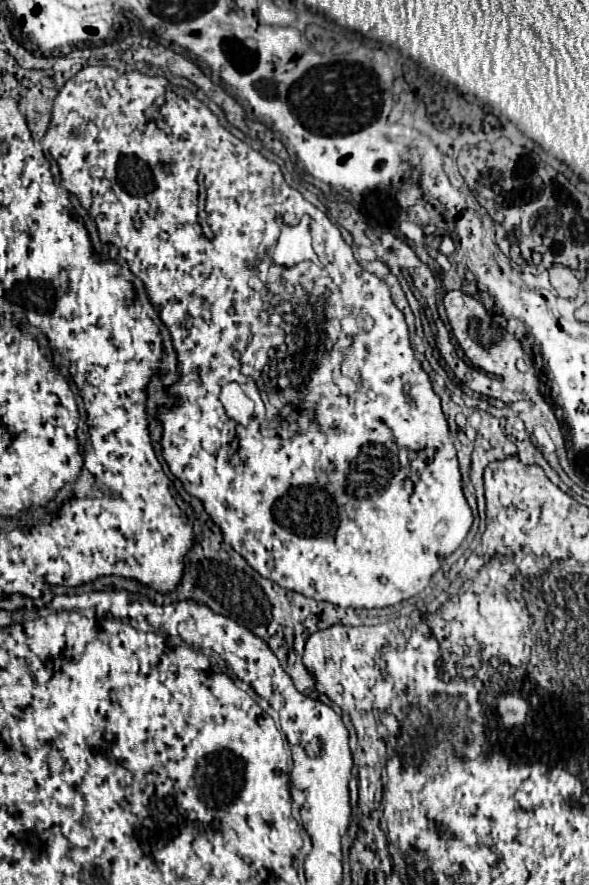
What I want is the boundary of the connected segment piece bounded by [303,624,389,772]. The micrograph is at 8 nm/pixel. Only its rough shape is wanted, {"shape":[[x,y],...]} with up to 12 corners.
{"shape":[[335,624],[309,636],[317,690],[349,712],[365,750],[383,756],[371,686],[383,678],[379,626]]}

